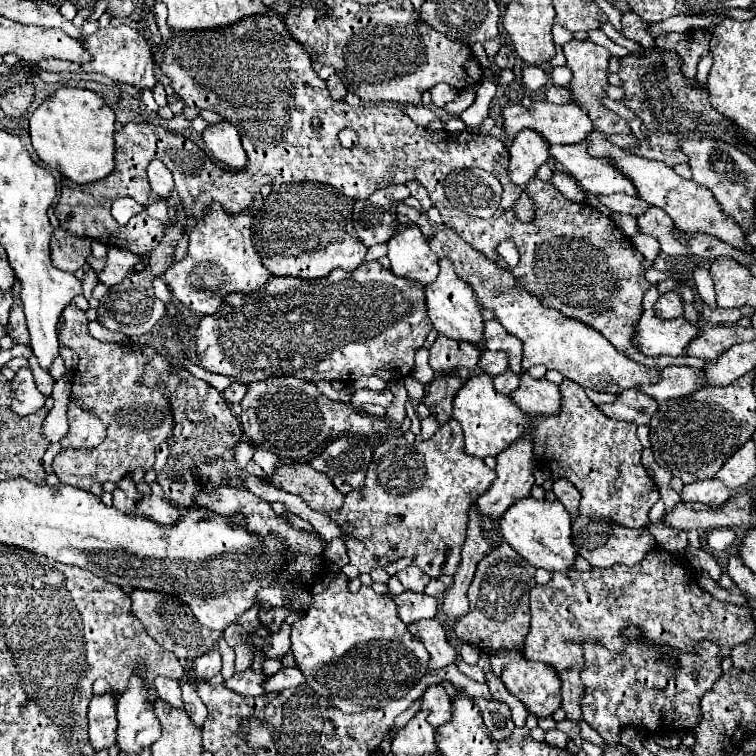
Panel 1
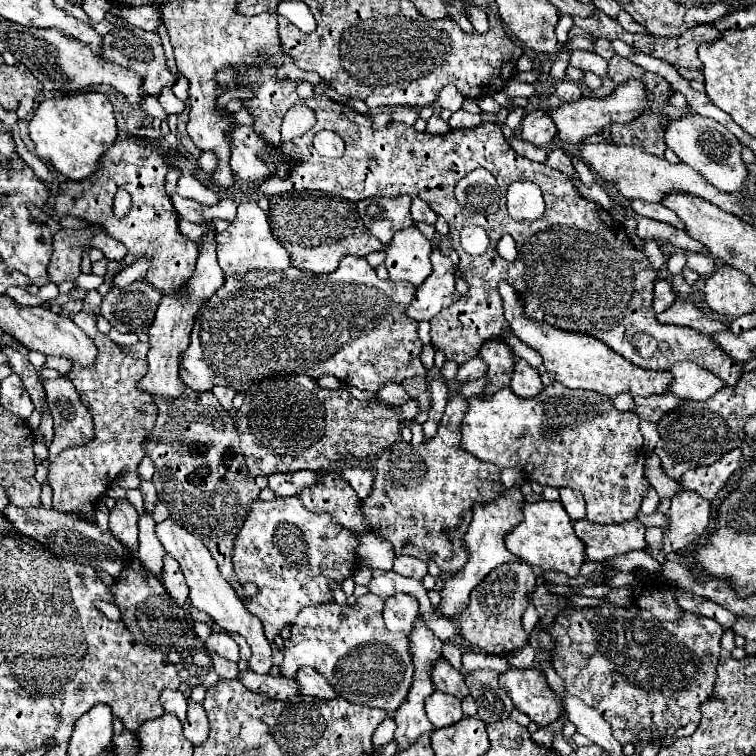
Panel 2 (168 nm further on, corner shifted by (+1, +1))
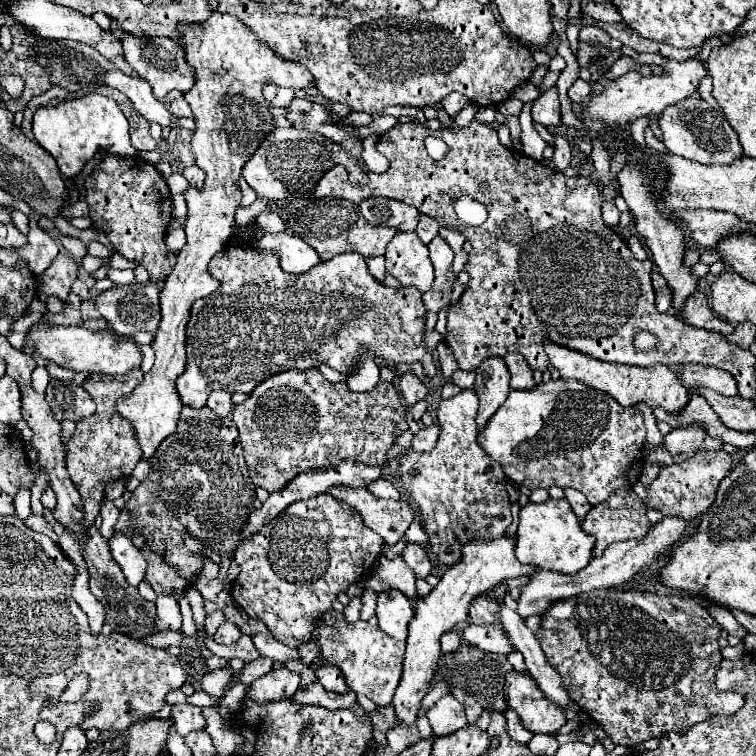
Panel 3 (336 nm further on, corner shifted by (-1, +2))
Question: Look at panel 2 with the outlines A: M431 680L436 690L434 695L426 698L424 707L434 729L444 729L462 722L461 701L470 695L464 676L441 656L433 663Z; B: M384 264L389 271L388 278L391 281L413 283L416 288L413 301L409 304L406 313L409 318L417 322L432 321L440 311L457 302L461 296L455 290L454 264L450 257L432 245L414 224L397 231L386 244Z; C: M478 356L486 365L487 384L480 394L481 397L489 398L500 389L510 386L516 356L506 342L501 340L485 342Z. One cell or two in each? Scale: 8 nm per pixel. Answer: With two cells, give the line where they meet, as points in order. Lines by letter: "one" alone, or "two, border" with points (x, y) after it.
A: two, border (436, 690), (451, 694), (460, 701)
B: two, border (433, 245), (429, 255), (432, 271), (416, 288)
C: one

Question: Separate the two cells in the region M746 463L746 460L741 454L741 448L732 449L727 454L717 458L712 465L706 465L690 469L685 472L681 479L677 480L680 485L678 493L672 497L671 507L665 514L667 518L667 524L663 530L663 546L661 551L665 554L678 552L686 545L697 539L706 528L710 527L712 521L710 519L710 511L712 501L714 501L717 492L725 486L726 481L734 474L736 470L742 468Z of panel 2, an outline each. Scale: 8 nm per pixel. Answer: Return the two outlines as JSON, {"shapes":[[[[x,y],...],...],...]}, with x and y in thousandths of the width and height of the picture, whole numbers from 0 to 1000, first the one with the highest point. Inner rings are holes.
{"shapes":[[[[980,593],[968,594],[962,601],[948,606],[942,615],[913,620],[901,634],[896,635],[902,649],[915,649],[922,656],[944,663],[948,651],[959,643],[960,636],[974,622],[981,619],[987,608],[980,601]]],[[[898,648],[886,663],[888,671],[880,680],[882,693],[877,701],[874,724],[880,733],[899,729],[922,713],[942,692],[942,664],[915,649]]]]}

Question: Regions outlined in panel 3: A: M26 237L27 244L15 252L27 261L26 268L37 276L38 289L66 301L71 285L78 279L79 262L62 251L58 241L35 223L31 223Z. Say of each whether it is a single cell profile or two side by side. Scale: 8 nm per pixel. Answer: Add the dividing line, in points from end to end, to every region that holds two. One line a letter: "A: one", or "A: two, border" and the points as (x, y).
A: two, border (62, 251), (50, 264), (37, 276)

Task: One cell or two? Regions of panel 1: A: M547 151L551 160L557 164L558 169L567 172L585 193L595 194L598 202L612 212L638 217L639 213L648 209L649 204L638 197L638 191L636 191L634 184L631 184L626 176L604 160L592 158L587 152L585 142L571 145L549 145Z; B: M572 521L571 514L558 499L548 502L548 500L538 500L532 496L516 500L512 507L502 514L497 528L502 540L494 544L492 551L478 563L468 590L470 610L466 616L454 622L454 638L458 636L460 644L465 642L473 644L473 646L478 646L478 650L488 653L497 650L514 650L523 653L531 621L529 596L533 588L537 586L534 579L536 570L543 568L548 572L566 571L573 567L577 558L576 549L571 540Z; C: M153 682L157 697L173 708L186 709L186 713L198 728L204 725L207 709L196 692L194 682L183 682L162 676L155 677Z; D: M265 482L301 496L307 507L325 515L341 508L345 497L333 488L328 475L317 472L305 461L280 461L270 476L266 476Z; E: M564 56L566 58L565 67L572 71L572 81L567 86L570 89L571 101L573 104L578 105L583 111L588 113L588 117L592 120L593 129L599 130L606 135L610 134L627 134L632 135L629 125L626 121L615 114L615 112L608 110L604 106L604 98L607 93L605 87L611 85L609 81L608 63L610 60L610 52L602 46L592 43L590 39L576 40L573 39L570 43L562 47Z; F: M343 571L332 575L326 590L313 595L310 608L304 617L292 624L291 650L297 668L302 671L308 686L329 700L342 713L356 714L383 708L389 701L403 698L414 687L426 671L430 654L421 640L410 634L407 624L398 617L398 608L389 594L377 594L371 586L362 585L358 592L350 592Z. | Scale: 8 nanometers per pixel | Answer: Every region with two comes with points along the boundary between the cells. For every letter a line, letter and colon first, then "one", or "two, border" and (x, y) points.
A: two, border (596, 195), (623, 192), (637, 197)
B: two, border (501, 540), (506, 541), (530, 564), (537, 568)
C: two, border (180, 681), (180, 696), (184, 708)
D: one
E: one
F: one

